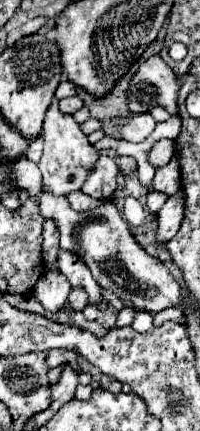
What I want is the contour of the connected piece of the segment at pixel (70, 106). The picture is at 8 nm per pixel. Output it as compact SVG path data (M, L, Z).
M78 95L60 101L60 109L62 109L64 113L74 113L74 111L78 111L82 105L84 105L84 103L82 103L82 99L80 99Z

